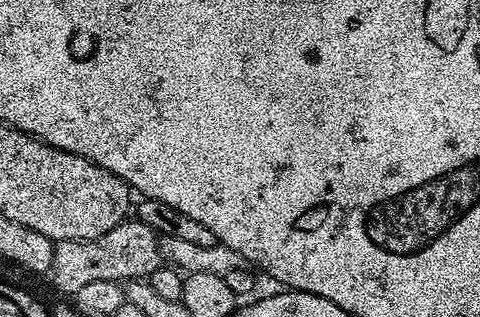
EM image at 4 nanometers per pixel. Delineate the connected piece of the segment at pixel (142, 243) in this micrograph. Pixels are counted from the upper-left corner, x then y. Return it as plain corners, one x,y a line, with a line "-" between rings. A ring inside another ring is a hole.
126,219
111,227
107,235
86,241
59,241
53,246
51,278
59,292
72,295
87,283
107,279
124,283
134,279
148,279
163,264
159,234
147,223

